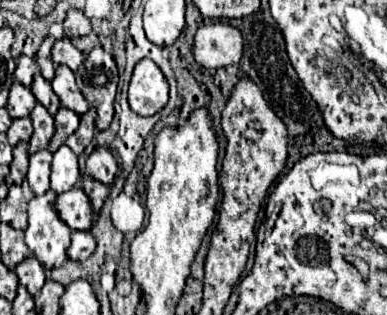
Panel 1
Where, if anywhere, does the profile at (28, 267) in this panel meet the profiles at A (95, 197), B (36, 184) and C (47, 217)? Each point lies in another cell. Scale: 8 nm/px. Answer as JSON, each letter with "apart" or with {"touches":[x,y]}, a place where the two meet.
{"A":"apart","B":"apart","C":{"touches":[39,262]}}

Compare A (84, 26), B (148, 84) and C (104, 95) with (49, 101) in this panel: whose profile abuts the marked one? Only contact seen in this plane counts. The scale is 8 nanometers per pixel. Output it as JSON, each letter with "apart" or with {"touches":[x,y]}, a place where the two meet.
{"A":"apart","B":"apart","C":"apart"}

